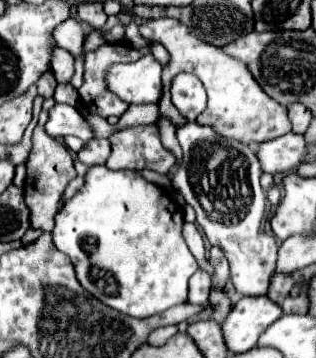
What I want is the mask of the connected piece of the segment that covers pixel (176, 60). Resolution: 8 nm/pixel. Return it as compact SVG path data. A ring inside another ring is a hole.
M153 19L139 27L139 33L149 41L159 41L169 51L169 63L163 65L163 95L159 99L159 111L161 117L169 117L175 125L183 125L187 119L175 109L171 103L171 81L177 73L193 73L201 79L207 91L207 109L195 119L199 125L209 125L221 135L239 139L241 143L263 143L271 141L275 137L281 137L291 131L291 121L287 117L287 109L279 103L275 103L265 91L261 91L259 83L249 75L247 67L239 63L237 59L231 59L227 53L223 53L217 47L211 47L209 43L203 43L201 39L195 39L187 27L183 27L177 19Z

